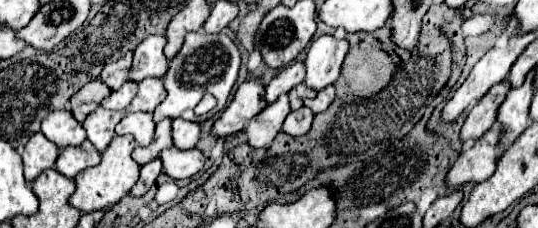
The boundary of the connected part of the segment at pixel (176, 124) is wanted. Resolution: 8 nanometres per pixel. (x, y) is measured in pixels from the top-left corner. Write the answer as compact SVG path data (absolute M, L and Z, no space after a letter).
M176 118L172 122L172 136L174 136L174 146L180 146L180 150L194 148L200 140L200 122L190 122L184 118Z

